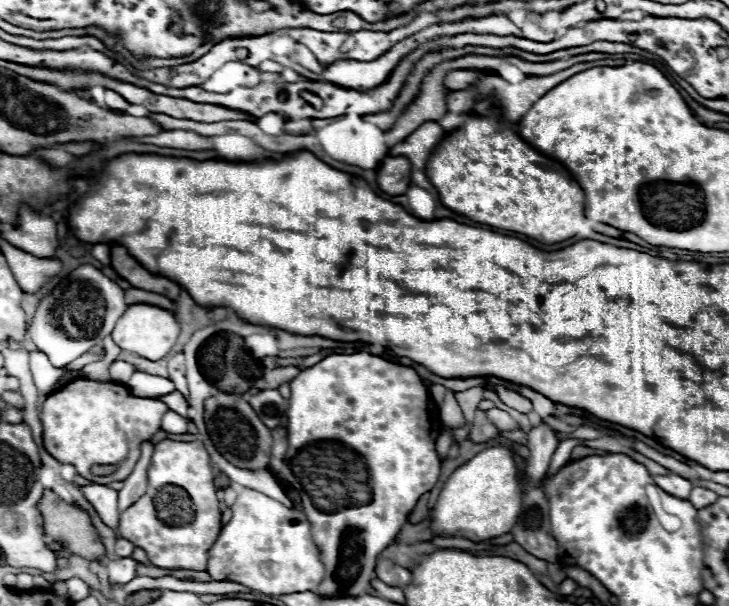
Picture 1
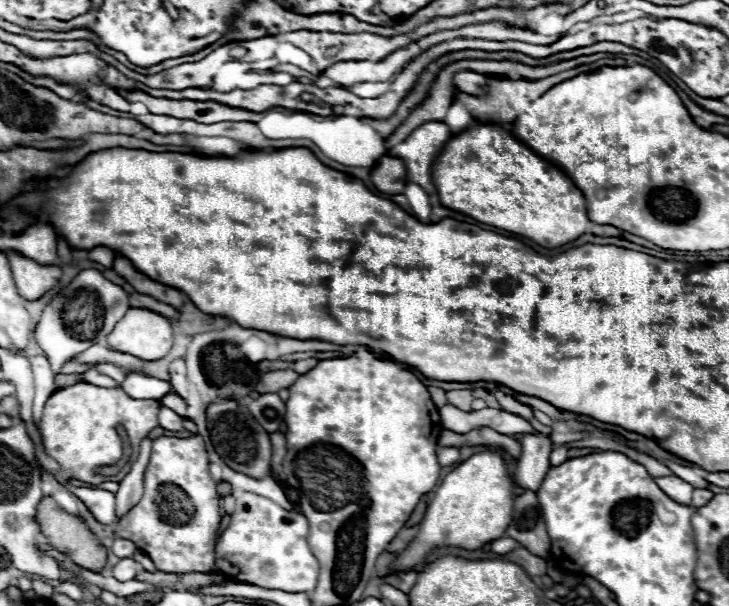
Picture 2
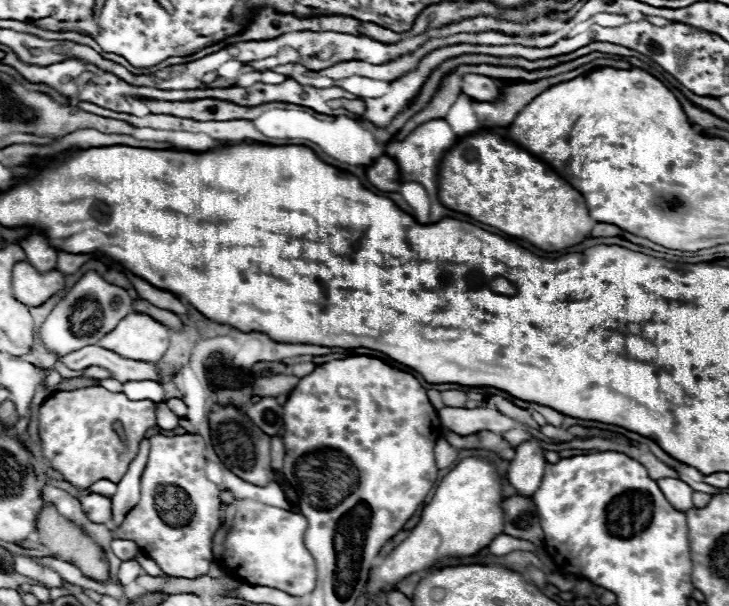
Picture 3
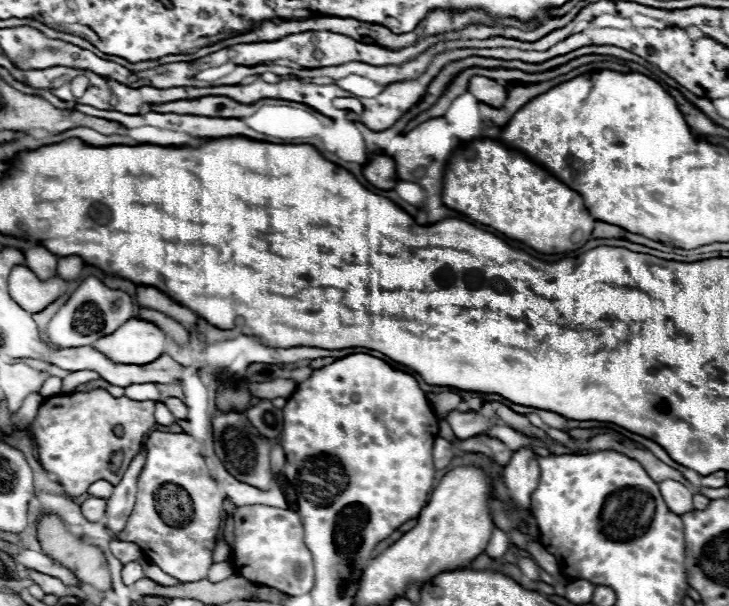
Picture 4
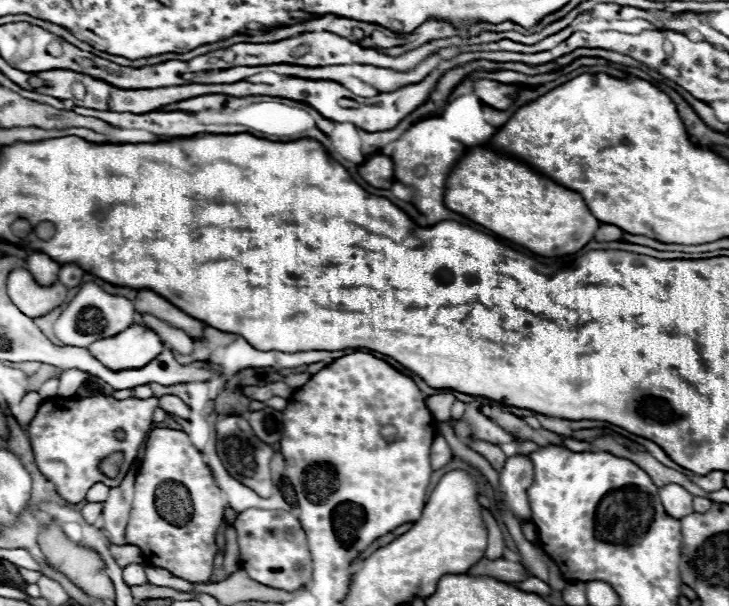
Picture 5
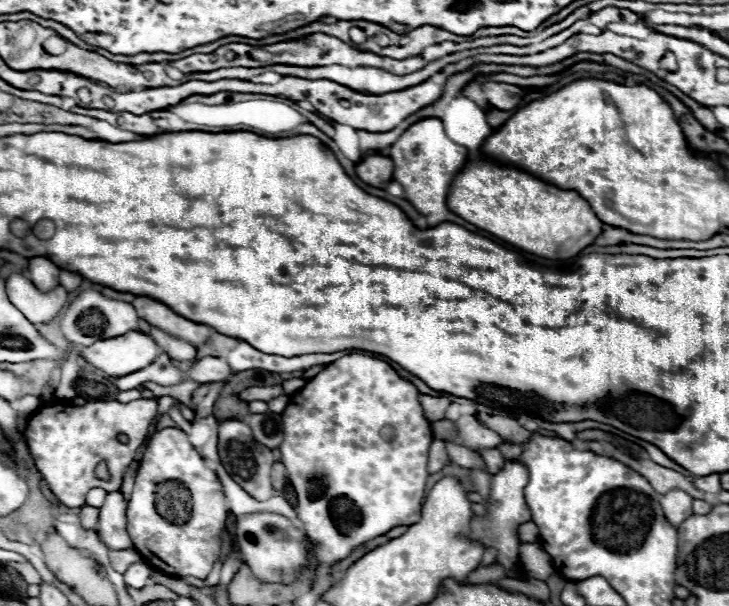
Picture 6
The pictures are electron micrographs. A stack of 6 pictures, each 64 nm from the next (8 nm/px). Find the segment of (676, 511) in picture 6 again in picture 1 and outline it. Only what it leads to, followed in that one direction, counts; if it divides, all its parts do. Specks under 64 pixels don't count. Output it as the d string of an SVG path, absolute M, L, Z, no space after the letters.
M664 474L664 476L656 476L654 480L656 480L656 484L658 484L664 492L668 492L668 494L672 494L672 496L676 496L676 498L684 498L684 500L688 498L688 494L690 494L692 488L694 488L692 482L684 480L684 478L678 476L678 474Z

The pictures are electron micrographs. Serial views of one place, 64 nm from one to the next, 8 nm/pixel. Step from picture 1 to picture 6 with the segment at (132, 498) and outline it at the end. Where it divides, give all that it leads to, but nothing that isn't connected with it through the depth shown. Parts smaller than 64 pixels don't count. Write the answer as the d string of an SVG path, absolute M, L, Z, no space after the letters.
M108 492L104 506L100 508L100 520L96 532L110 550L132 550L132 540L126 532L126 508L122 492Z

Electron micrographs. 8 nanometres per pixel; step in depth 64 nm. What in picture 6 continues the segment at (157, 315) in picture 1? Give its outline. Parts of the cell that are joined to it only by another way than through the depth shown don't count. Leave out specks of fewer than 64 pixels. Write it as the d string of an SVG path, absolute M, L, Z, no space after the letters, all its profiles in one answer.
M128 332L118 338L98 340L82 348L80 356L108 378L122 378L150 366L158 354L156 342L142 332Z

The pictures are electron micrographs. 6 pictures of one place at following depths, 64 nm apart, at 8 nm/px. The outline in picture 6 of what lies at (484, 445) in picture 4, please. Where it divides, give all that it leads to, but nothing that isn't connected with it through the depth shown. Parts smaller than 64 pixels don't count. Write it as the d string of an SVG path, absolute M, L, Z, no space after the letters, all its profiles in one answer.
M490 448L490 450L482 450L482 458L486 462L486 468L488 468L488 474L498 474L502 468L504 468L504 458L502 454L496 450L496 448Z

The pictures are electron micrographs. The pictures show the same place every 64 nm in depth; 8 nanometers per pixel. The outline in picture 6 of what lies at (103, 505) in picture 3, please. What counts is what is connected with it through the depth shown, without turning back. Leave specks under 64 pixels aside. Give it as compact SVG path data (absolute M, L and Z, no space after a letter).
M82 506L80 510L80 522L86 530L92 530L96 528L96 522L98 522L98 508L92 508L92 506Z

